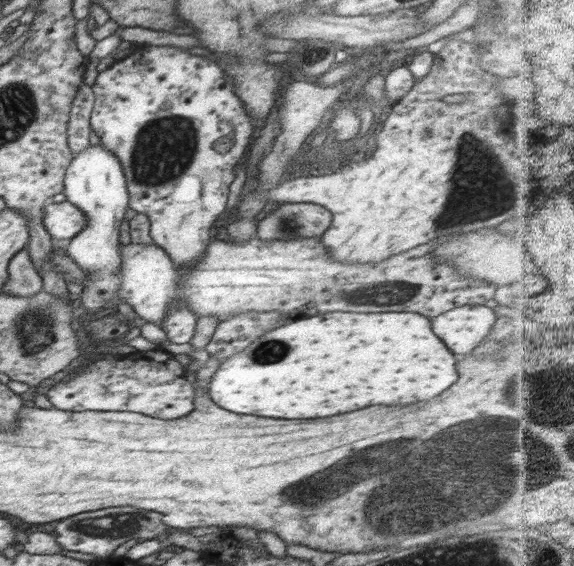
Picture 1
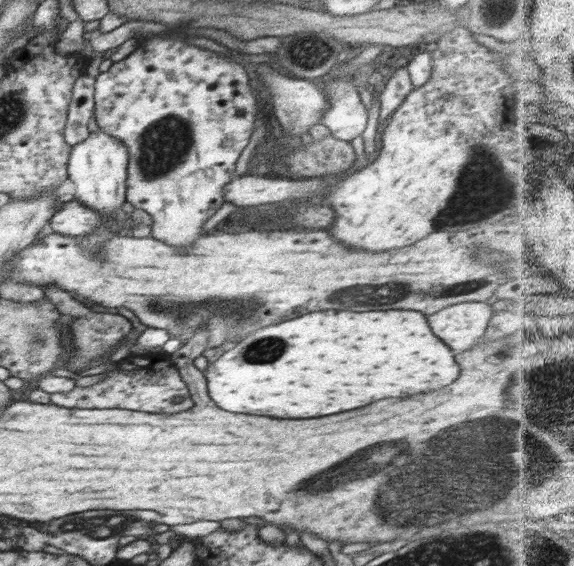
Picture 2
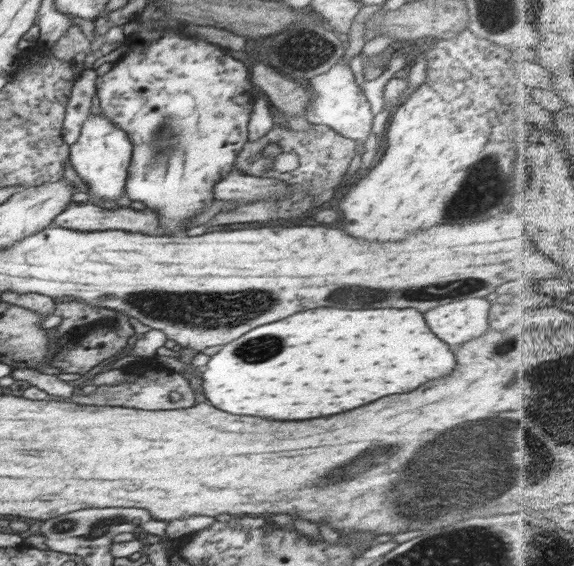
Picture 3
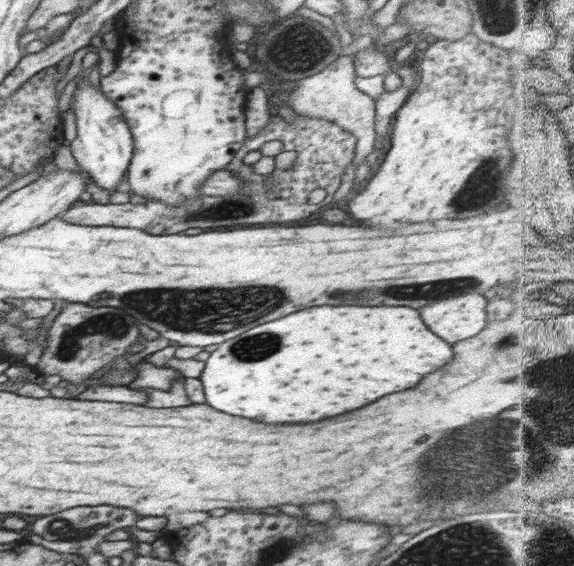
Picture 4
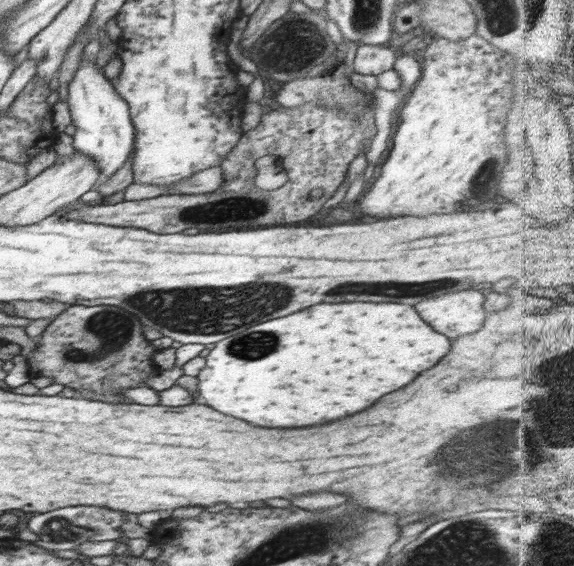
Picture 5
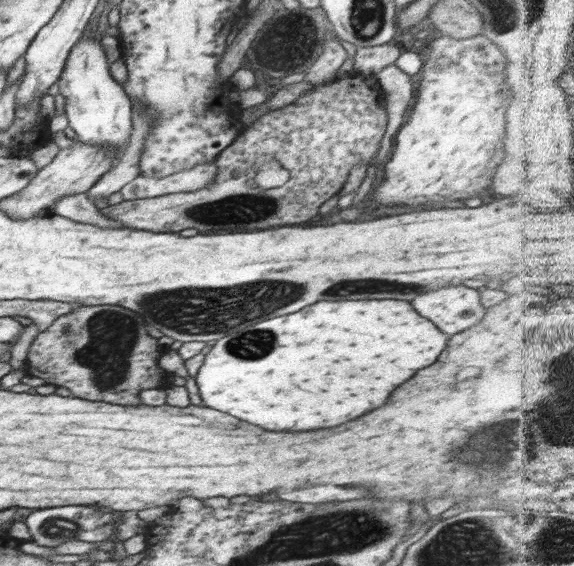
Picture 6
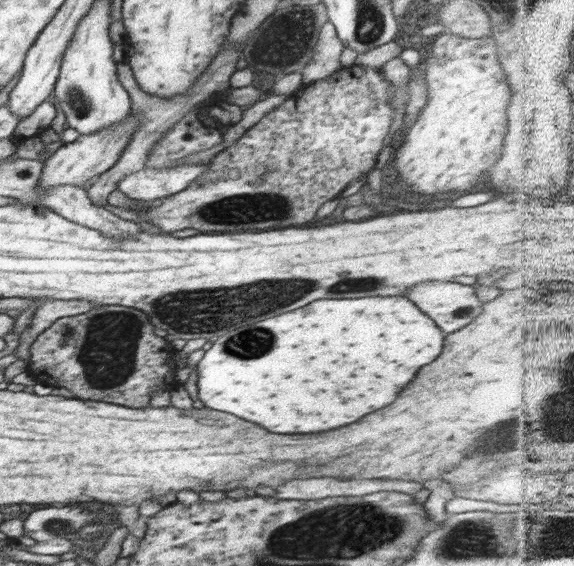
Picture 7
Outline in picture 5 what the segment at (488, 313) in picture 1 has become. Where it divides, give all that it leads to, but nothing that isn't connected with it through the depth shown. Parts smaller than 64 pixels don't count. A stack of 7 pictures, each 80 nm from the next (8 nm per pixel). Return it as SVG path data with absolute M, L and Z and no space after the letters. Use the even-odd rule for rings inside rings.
M478 289L446 290L427 298L414 308L424 322L448 338L476 332L487 317L483 307L484 295Z

